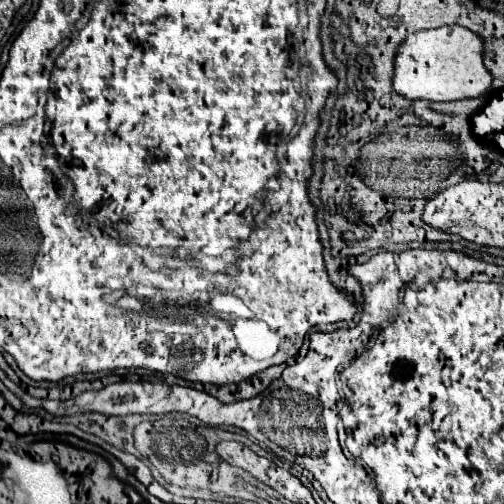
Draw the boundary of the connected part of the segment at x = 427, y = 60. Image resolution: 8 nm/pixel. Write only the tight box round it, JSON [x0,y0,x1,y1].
[394,26,492,102]

